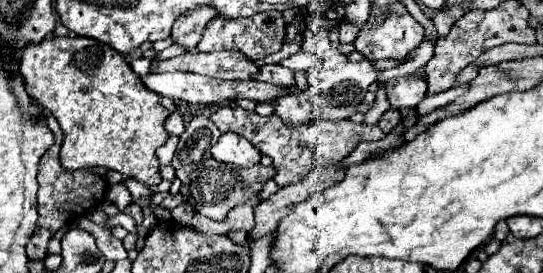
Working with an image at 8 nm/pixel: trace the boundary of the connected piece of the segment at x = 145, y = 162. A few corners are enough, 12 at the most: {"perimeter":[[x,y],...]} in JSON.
{"perimeter":[[87,37],[23,49],[63,169],[161,183],[161,97]]}

